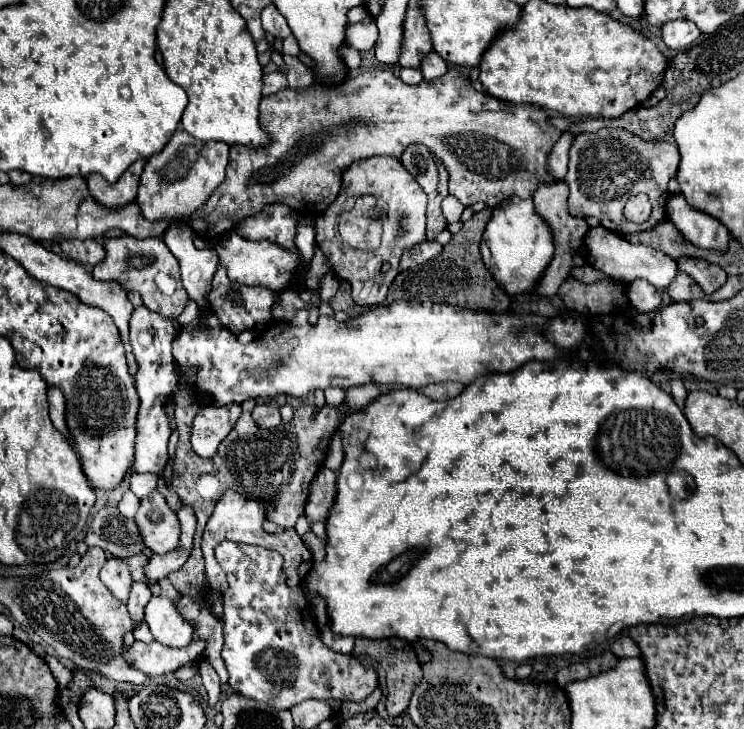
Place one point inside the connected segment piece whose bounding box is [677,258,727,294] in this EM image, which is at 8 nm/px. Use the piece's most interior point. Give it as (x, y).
(700, 270)

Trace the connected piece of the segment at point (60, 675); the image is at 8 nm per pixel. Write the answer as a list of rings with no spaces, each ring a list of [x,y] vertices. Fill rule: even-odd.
[[[46,656],[44,660],[49,666],[52,674],[55,676],[59,688],[67,688],[67,684],[71,682],[71,670],[63,666],[55,657]]]

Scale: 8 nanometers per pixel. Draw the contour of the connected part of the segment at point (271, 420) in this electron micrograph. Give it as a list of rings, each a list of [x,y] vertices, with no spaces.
[[[257,404],[253,410],[253,420],[261,426],[261,428],[275,428],[281,422],[281,414],[279,414],[279,406],[277,404]]]

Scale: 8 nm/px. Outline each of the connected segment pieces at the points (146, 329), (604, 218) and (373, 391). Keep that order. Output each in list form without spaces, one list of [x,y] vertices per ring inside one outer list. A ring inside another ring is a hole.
[[[139,306],[133,310],[131,322],[129,322],[129,342],[133,348],[133,356],[137,360],[137,390],[141,398],[141,408],[137,416],[137,438],[135,438],[135,472],[155,472],[161,474],[167,466],[169,454],[167,454],[167,440],[171,436],[169,418],[167,418],[167,400],[173,394],[173,390],[179,386],[179,370],[175,368],[175,360],[171,354],[171,344],[175,340],[175,334],[179,332],[179,326],[175,320],[167,320],[145,306]]]
[[[601,128],[599,132],[591,134],[577,134],[571,144],[569,152],[569,172],[565,182],[571,188],[569,196],[569,212],[571,216],[587,218],[595,216],[601,224],[617,234],[629,234],[639,230],[653,228],[659,220],[665,218],[665,202],[669,198],[667,182],[677,172],[679,152],[673,142],[655,140],[647,142],[627,130],[617,128]],[[645,192],[651,198],[651,220],[643,224],[635,224],[623,216],[625,200],[631,194]]]
[[[375,384],[355,386],[355,388],[349,388],[349,390],[345,392],[345,404],[347,404],[351,410],[359,410],[359,408],[367,406],[371,400],[375,400],[379,394],[381,394],[381,390],[379,390]]]

